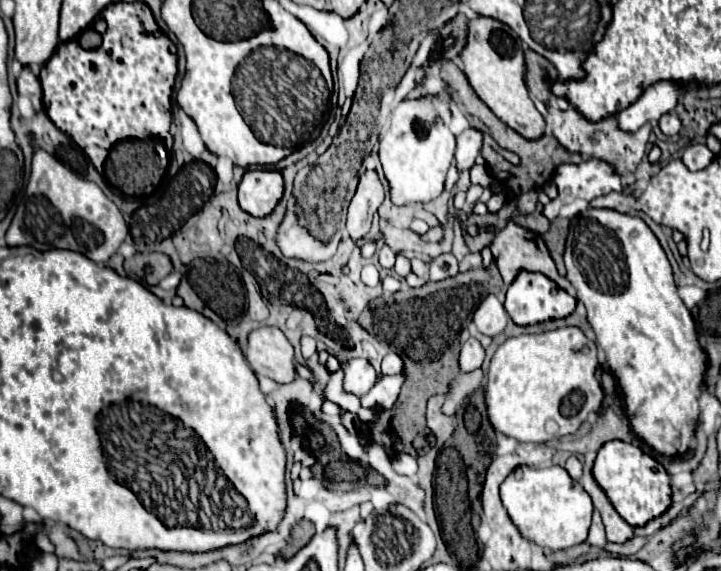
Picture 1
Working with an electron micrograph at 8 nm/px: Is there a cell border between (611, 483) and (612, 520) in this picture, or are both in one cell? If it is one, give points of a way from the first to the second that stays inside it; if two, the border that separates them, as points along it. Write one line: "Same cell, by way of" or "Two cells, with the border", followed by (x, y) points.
Two cells, with the border (590, 465), (596, 483), (602, 488), (602, 491), (610, 500), (618, 515), (628, 525), (635, 528)

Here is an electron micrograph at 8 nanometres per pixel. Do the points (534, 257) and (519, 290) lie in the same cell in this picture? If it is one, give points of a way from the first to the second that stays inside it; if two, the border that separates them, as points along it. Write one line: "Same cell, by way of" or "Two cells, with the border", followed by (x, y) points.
Two cells, with the border (507, 286), (510, 286), (522, 271), (529, 271), (542, 273), (542, 275), (549, 277), (556, 285), (564, 289), (564, 291), (575, 296)

